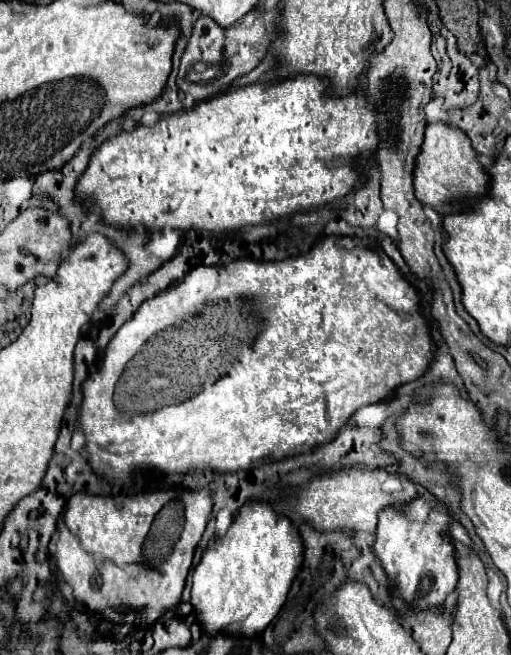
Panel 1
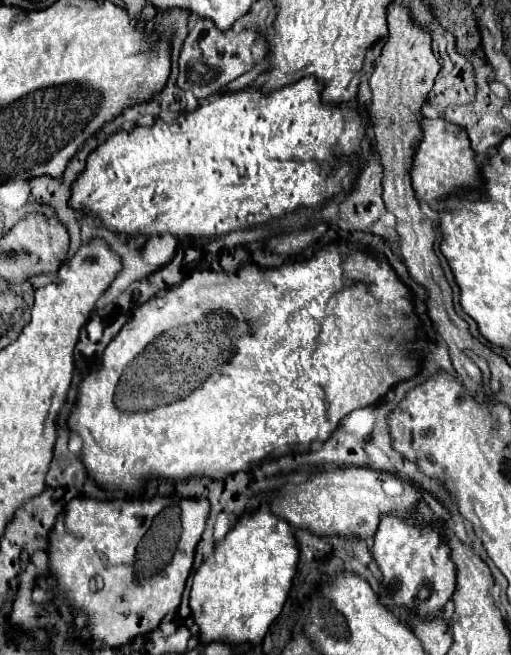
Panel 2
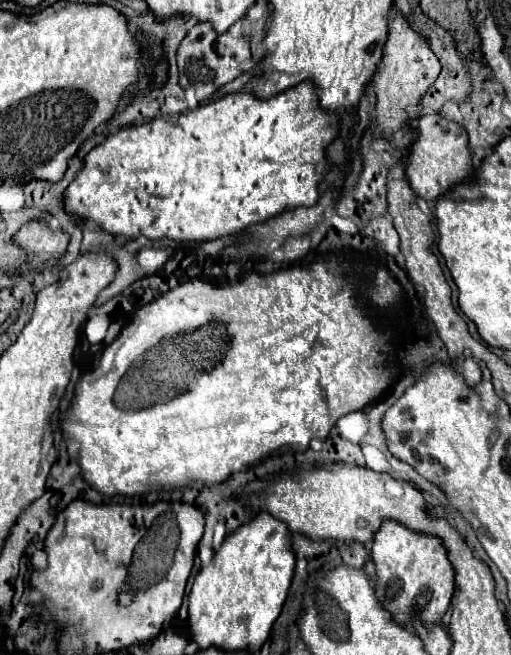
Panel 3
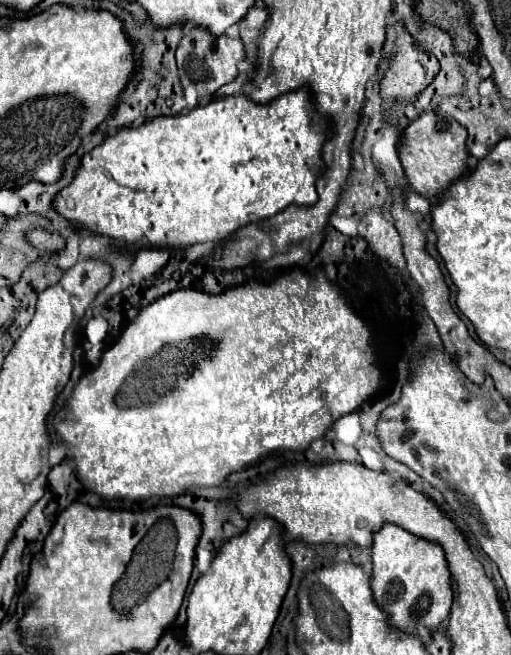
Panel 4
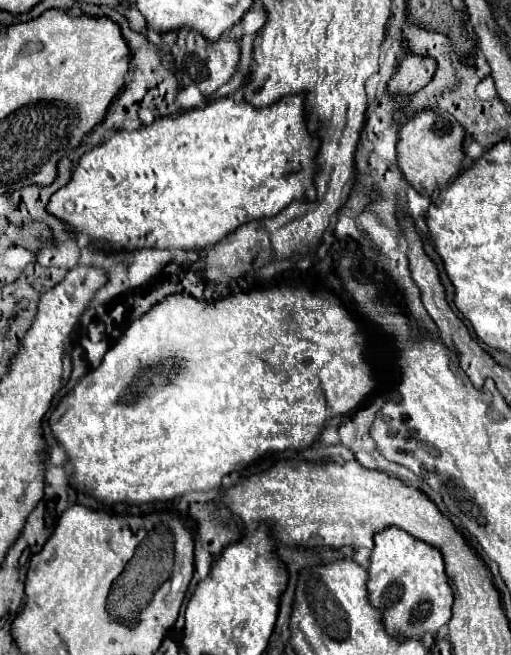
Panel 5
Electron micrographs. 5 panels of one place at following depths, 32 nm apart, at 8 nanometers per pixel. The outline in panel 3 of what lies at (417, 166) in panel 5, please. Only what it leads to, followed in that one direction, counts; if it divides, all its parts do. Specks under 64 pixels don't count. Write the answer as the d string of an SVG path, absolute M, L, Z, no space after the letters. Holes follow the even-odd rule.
M424 114L416 118L416 132L416 140L412 140L408 156L404 156L406 178L416 196L432 202L452 186L472 176L472 152L468 150L468 134L458 122L440 114Z

